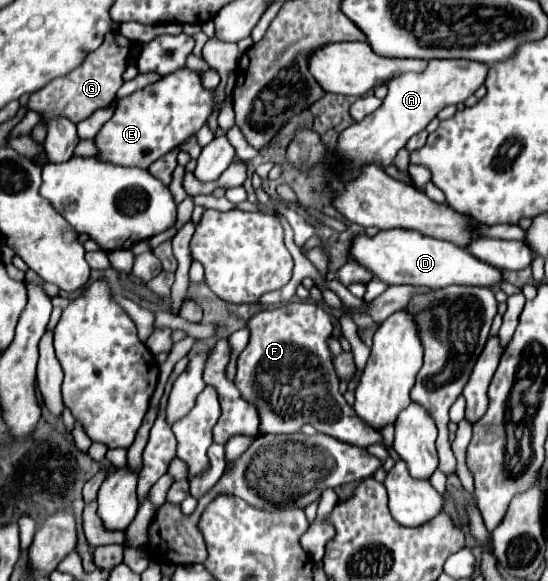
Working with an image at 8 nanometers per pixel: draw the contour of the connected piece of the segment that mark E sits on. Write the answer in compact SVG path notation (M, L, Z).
M182 67L160 77L160 81L118 99L112 119L94 137L98 149L96 159L122 167L148 169L156 159L180 147L190 135L198 133L212 113L216 93L216 89L204 87L200 75L202 73L198 71Z

